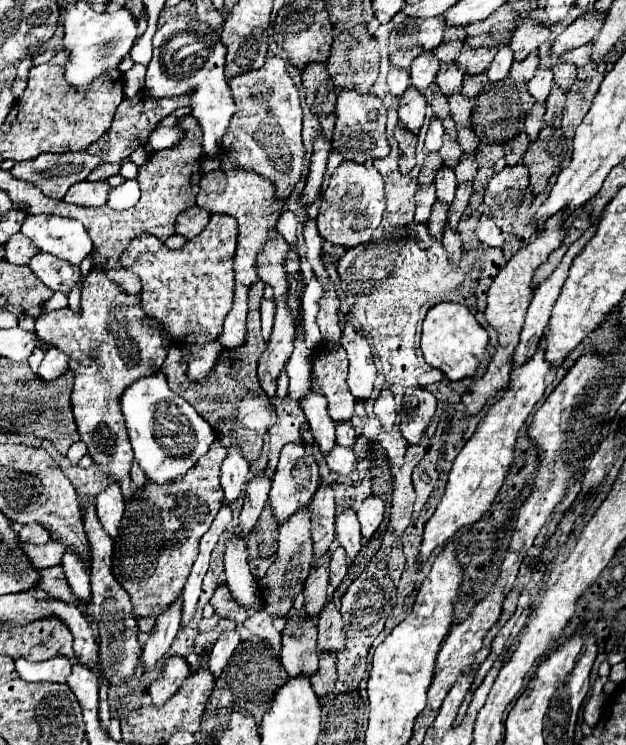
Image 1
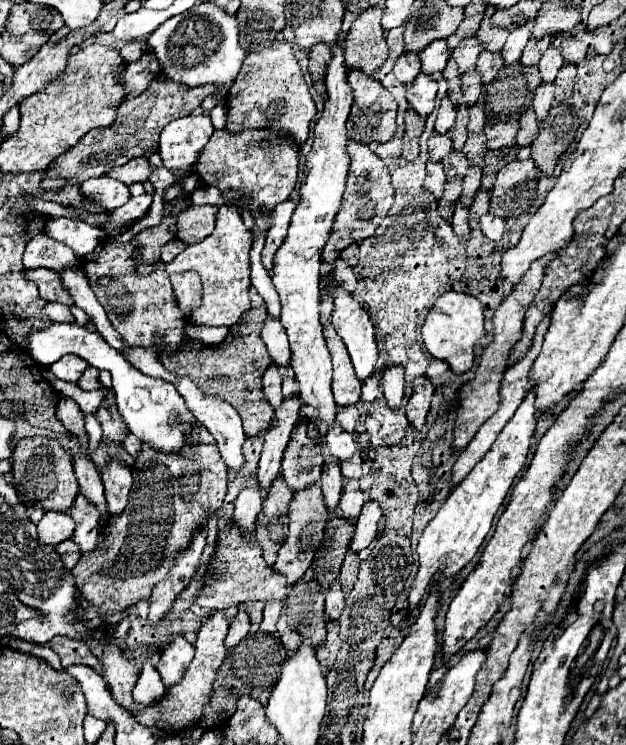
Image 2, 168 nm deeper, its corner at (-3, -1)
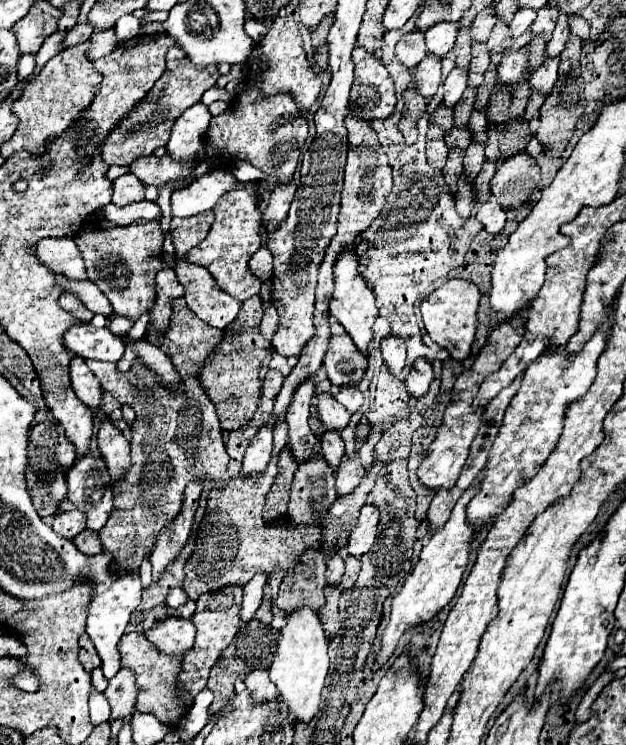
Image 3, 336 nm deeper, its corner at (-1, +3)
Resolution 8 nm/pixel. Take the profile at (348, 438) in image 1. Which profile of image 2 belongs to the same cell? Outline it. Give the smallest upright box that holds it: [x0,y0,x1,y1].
[337,405,359,433]

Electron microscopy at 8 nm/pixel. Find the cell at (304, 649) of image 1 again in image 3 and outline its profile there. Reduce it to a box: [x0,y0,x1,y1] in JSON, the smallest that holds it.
[275,549,325,613]

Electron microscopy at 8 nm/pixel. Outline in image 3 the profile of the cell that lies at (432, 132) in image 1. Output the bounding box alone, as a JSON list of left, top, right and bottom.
[443,67,467,107]

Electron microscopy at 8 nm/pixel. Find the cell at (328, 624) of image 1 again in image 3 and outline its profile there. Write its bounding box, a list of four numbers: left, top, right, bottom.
[327,555,343,587]

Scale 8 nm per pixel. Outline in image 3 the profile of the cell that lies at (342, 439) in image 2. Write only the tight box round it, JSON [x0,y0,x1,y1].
[317,393,349,433]

